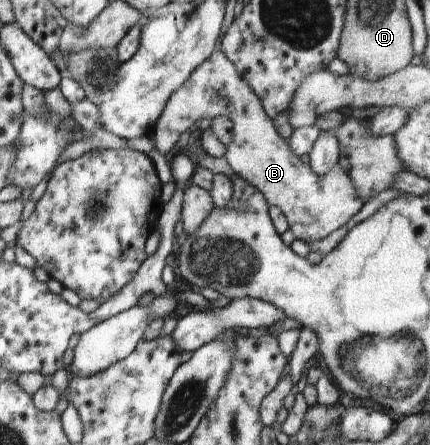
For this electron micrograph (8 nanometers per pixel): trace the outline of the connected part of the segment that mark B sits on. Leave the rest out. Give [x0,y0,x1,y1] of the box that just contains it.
[150,45,365,243]

